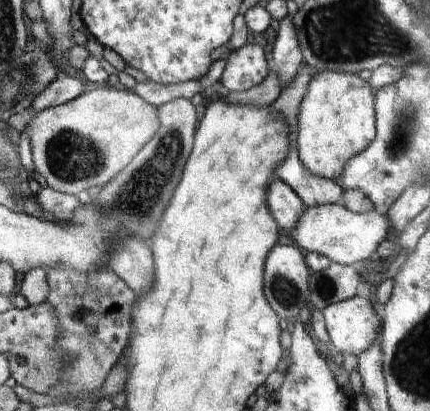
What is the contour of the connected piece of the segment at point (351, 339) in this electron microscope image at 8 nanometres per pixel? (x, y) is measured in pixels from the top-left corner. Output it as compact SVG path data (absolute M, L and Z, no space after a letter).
M359 294L354 298L326 306L322 313L330 341L337 350L339 349L341 355L351 353L351 355L359 357L363 351L370 350L380 339L382 331L381 310L373 300L366 296L363 297Z

